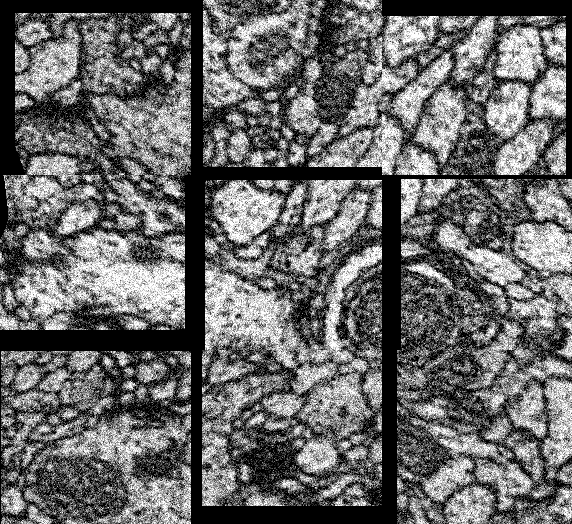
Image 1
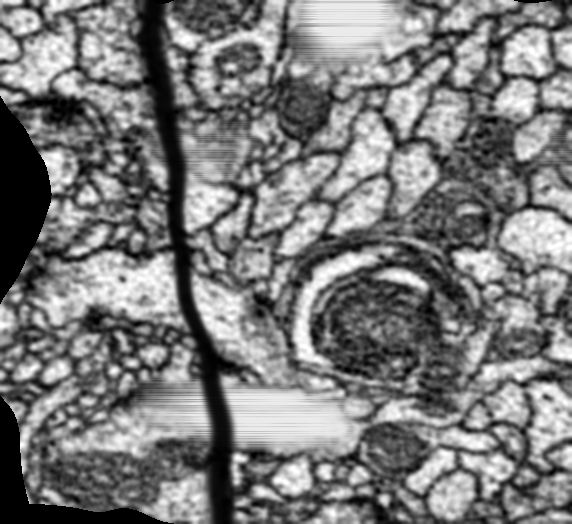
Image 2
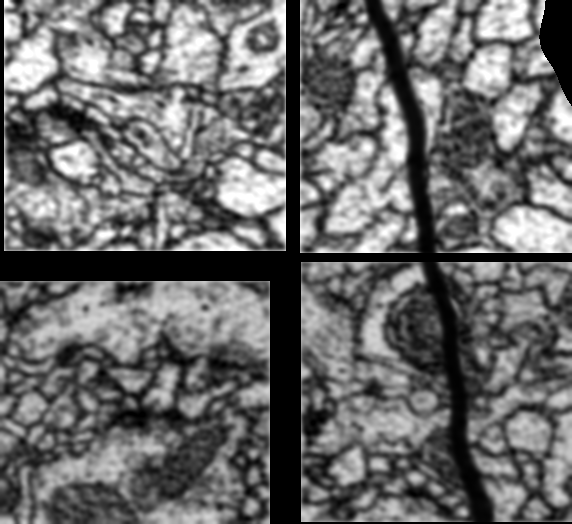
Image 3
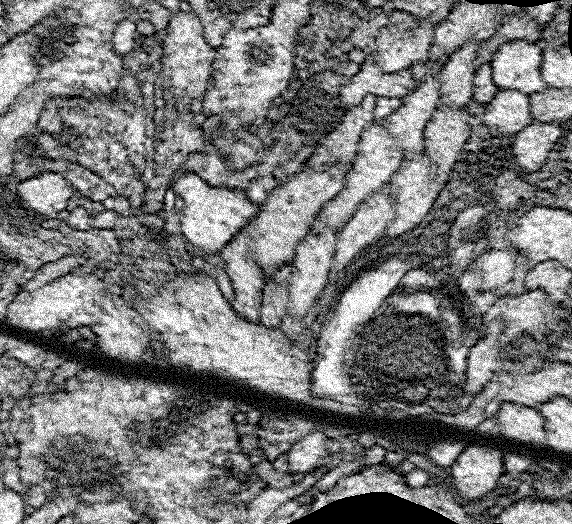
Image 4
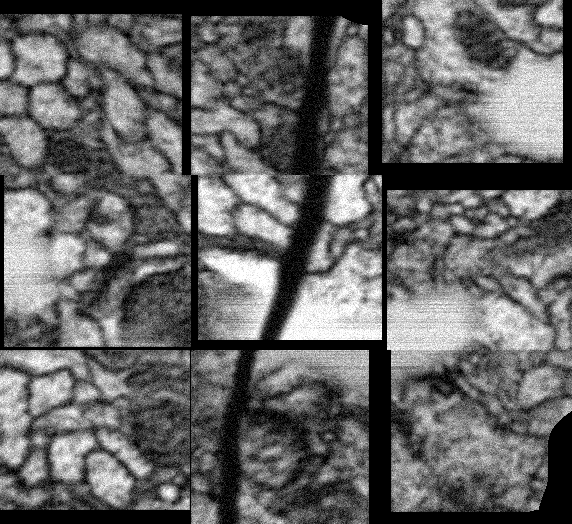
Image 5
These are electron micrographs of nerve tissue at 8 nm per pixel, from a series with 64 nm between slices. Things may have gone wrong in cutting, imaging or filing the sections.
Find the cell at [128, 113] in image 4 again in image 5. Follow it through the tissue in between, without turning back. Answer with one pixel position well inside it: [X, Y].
[407, 117]

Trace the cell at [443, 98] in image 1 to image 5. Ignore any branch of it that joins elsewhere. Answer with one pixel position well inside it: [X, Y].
[142, 164]

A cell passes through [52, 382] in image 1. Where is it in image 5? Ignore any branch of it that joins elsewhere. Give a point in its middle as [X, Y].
[546, 383]

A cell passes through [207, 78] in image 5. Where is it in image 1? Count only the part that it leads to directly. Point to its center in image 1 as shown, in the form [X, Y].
[408, 32]

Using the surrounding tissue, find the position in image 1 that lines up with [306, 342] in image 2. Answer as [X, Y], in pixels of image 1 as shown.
[337, 337]

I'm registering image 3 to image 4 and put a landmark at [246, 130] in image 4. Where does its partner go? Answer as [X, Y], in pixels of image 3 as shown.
[259, 107]

